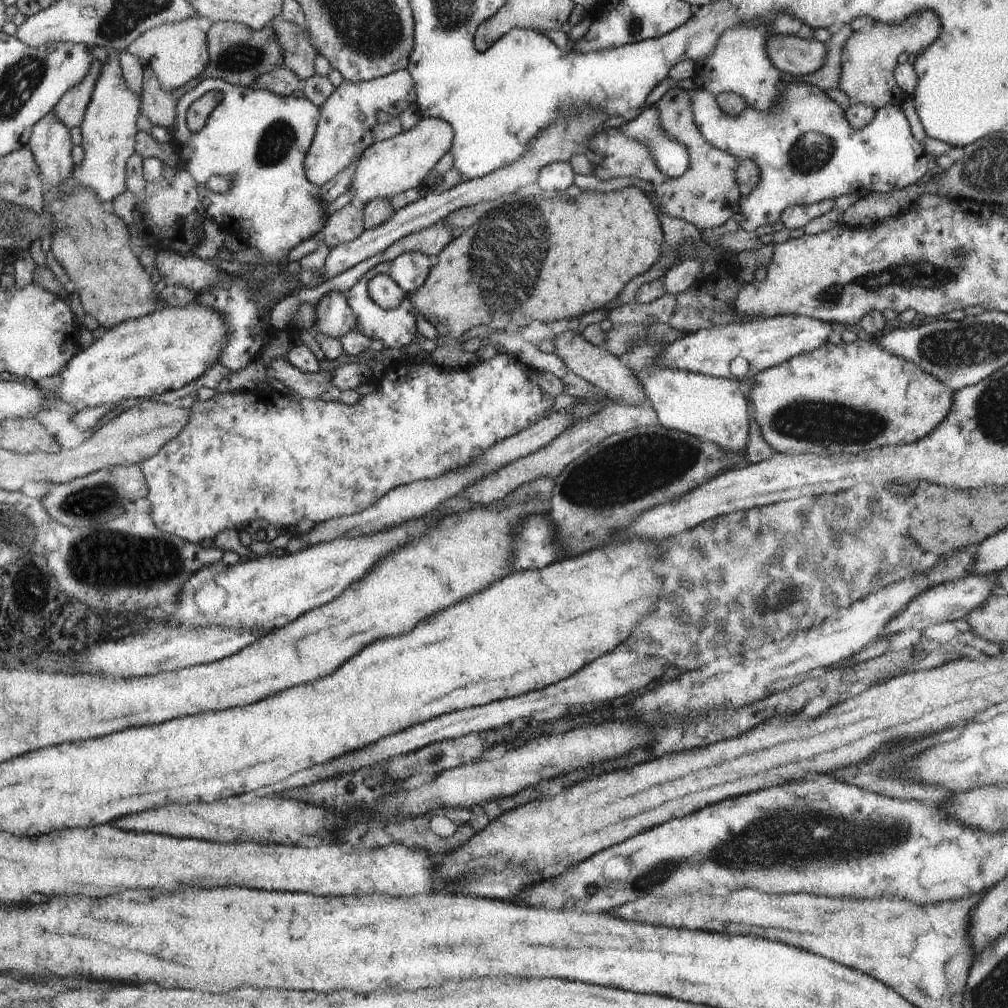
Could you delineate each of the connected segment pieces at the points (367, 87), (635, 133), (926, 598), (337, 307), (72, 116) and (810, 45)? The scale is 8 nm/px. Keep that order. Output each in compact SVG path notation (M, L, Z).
M406 69L371 81L342 81L320 107L316 132L305 156L305 177L319 188L324 186L339 172L348 168L353 161L357 161L375 142L373 131L378 124L376 114L380 110L391 111L392 116L398 117L400 112L412 106L417 107L417 92L412 75Z
M655 104L634 120L620 126L620 130L622 134L644 143L651 150L656 166L667 177L682 176L689 167L686 147L665 135L664 126L659 124Z
M996 573L986 577L968 575L924 589L918 596L915 596L915 599L909 600L909 603L903 608L903 612L897 612L888 620L880 638L890 637L898 632L906 632L906 630L924 631L941 622L964 619L973 608L978 608L992 594L990 591L992 583L997 580L998 574Z
M332 291L318 301L314 332L339 338L356 326L356 315L340 291Z
M92 59L86 76L75 87L69 88L52 112L69 128L80 126L102 70L102 62Z
M772 35L766 52L772 64L788 74L810 74L823 64L827 53L825 43L814 37L803 39L794 35Z

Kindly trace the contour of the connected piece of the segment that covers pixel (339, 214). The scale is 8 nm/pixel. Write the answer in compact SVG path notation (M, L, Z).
M350 203L327 218L322 228L323 243L329 249L357 239L364 231L363 207Z

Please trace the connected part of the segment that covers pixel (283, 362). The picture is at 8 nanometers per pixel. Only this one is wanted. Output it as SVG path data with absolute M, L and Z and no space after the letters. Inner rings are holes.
M284 358L271 360L266 370L270 377L280 380L284 386L290 388L290 393L298 398L318 399L322 392L333 386L333 371L305 373Z

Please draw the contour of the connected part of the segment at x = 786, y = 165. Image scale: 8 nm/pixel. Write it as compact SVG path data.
M785 83L781 88L779 103L762 112L746 107L739 115L727 115L717 103L717 98L708 91L688 91L693 108L693 119L702 136L713 147L732 153L738 160L750 159L759 166L759 183L734 208L732 218L745 231L755 231L764 224L779 222L785 208L794 205L809 205L826 199L835 199L844 194L856 194L858 198L871 192L887 193L916 184L928 172L928 158L912 132L900 105L888 105L876 110L873 120L863 129L853 129L845 117L845 110L830 99L816 85Z

